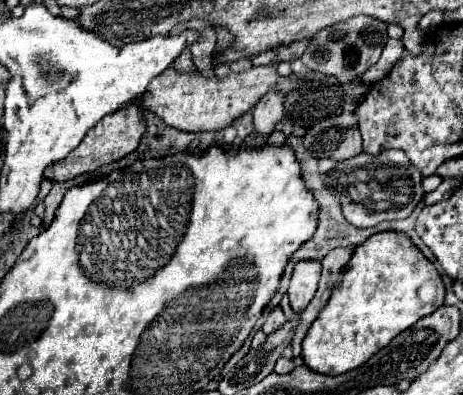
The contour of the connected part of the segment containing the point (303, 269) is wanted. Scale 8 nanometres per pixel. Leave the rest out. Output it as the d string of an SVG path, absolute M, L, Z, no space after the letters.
M298 261L294 265L290 289L288 289L290 305L294 311L306 309L306 305L314 297L320 281L320 269L322 269L320 261Z

